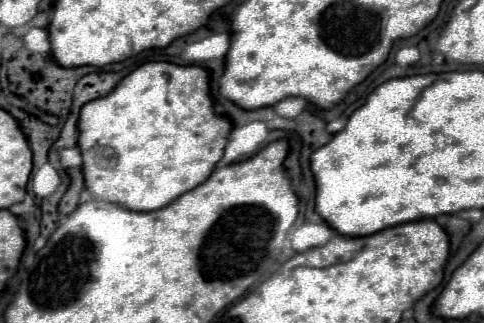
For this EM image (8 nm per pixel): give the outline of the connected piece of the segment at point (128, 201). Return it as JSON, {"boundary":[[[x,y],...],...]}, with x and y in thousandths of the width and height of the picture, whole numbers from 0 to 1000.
{"boundary":[[[304,192],[258,235],[225,297],[188,310],[167,334],[159,458],[171,483],[176,588],[188,594],[192,619],[233,625],[279,656],[341,644],[432,551],[461,483],[477,396],[477,378],[440,341],[428,217],[415,204]]]}

